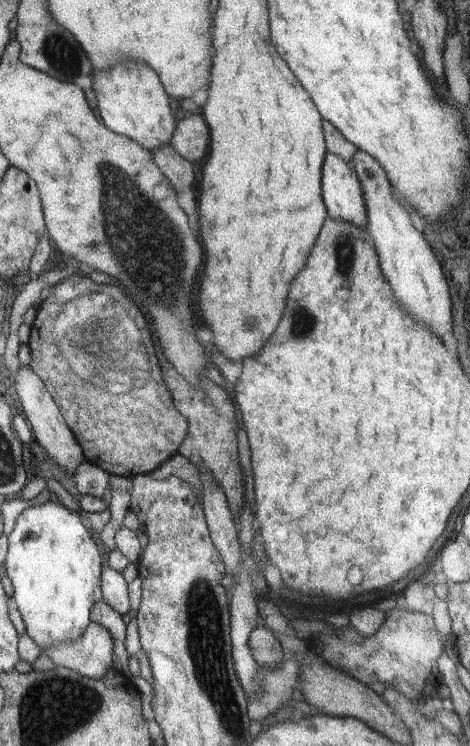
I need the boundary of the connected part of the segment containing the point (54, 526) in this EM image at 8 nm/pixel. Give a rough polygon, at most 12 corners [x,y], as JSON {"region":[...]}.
{"region":[[50,499],[16,518],[4,572],[41,653],[77,640],[101,558]]}

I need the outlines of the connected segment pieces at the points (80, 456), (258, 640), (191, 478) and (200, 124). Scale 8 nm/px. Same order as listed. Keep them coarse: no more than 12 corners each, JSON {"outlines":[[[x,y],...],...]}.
{"outlines":[[[28,366],[13,383],[35,442],[73,476],[84,454]],[[261,622],[250,632],[255,662],[274,668],[283,660],[281,645]],[[175,454],[147,473],[153,480],[177,477],[201,505],[198,468]],[[200,113],[175,122],[170,146],[190,163],[210,132]]]}

